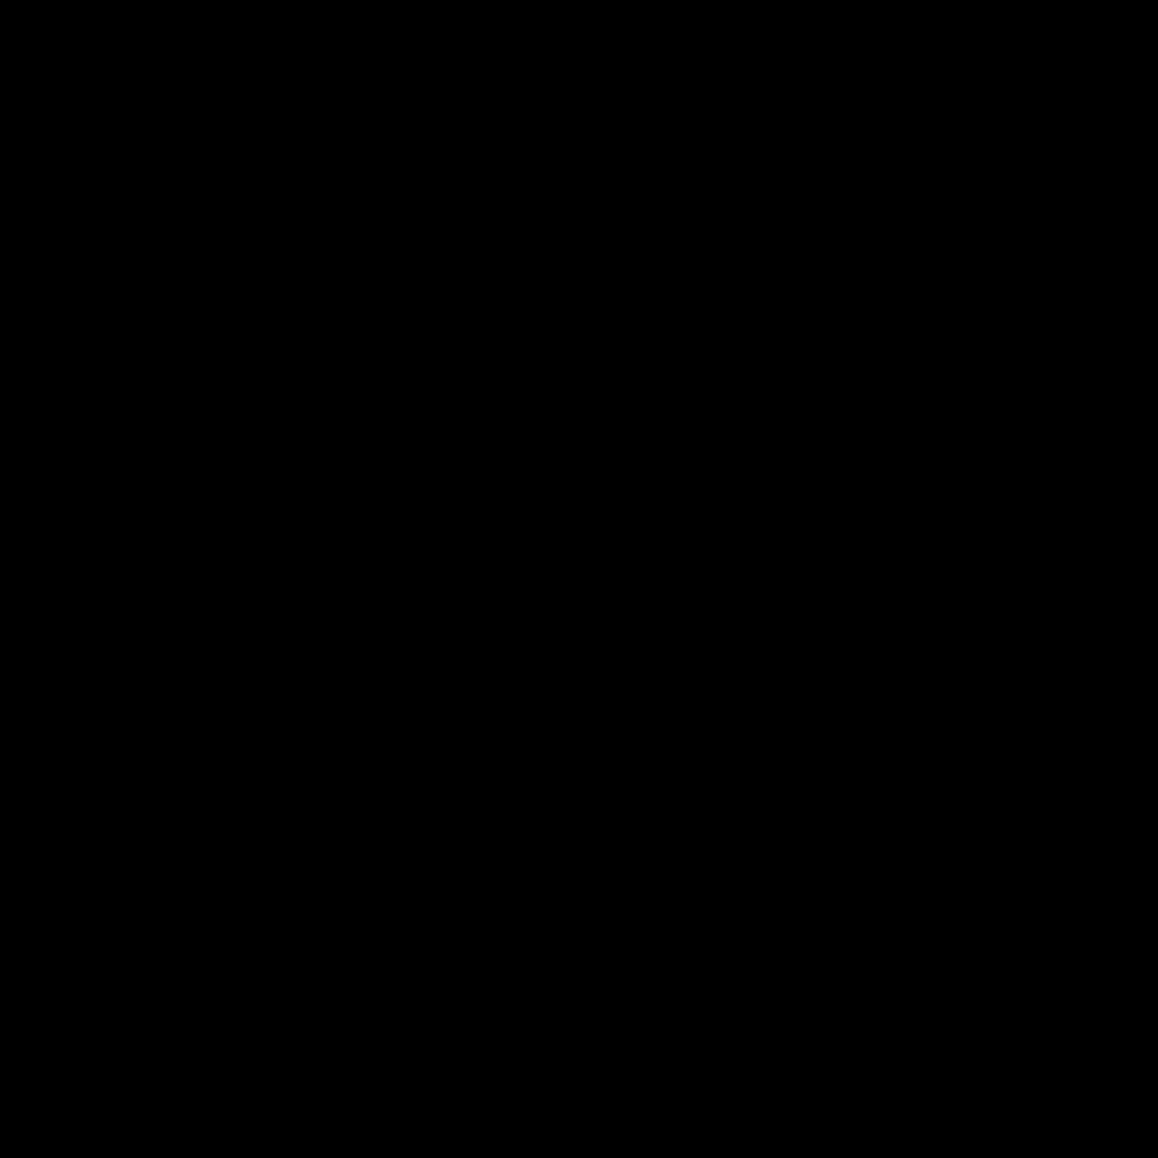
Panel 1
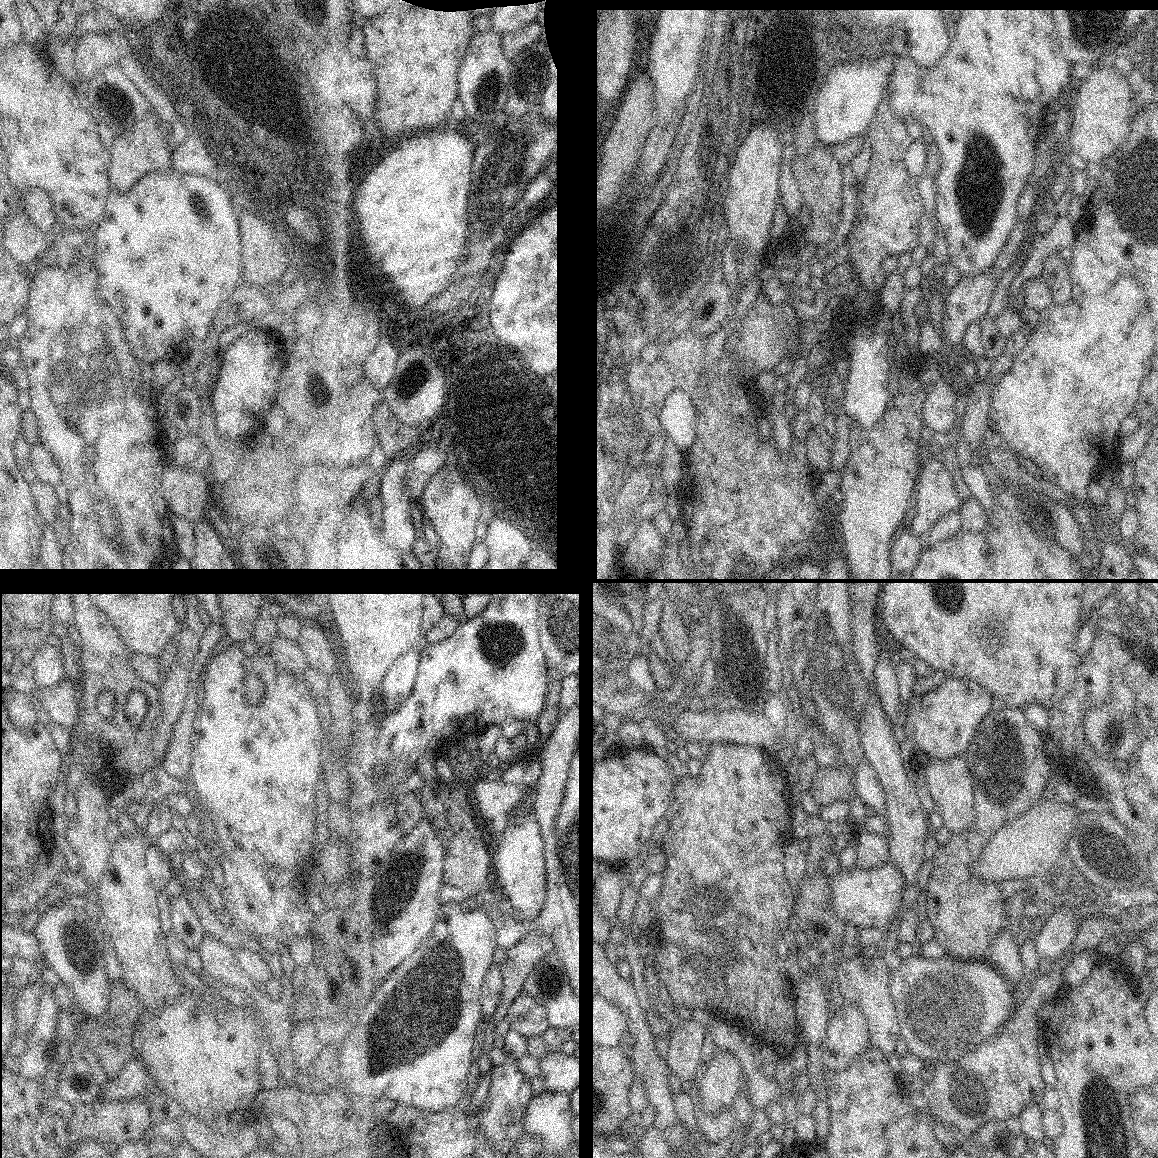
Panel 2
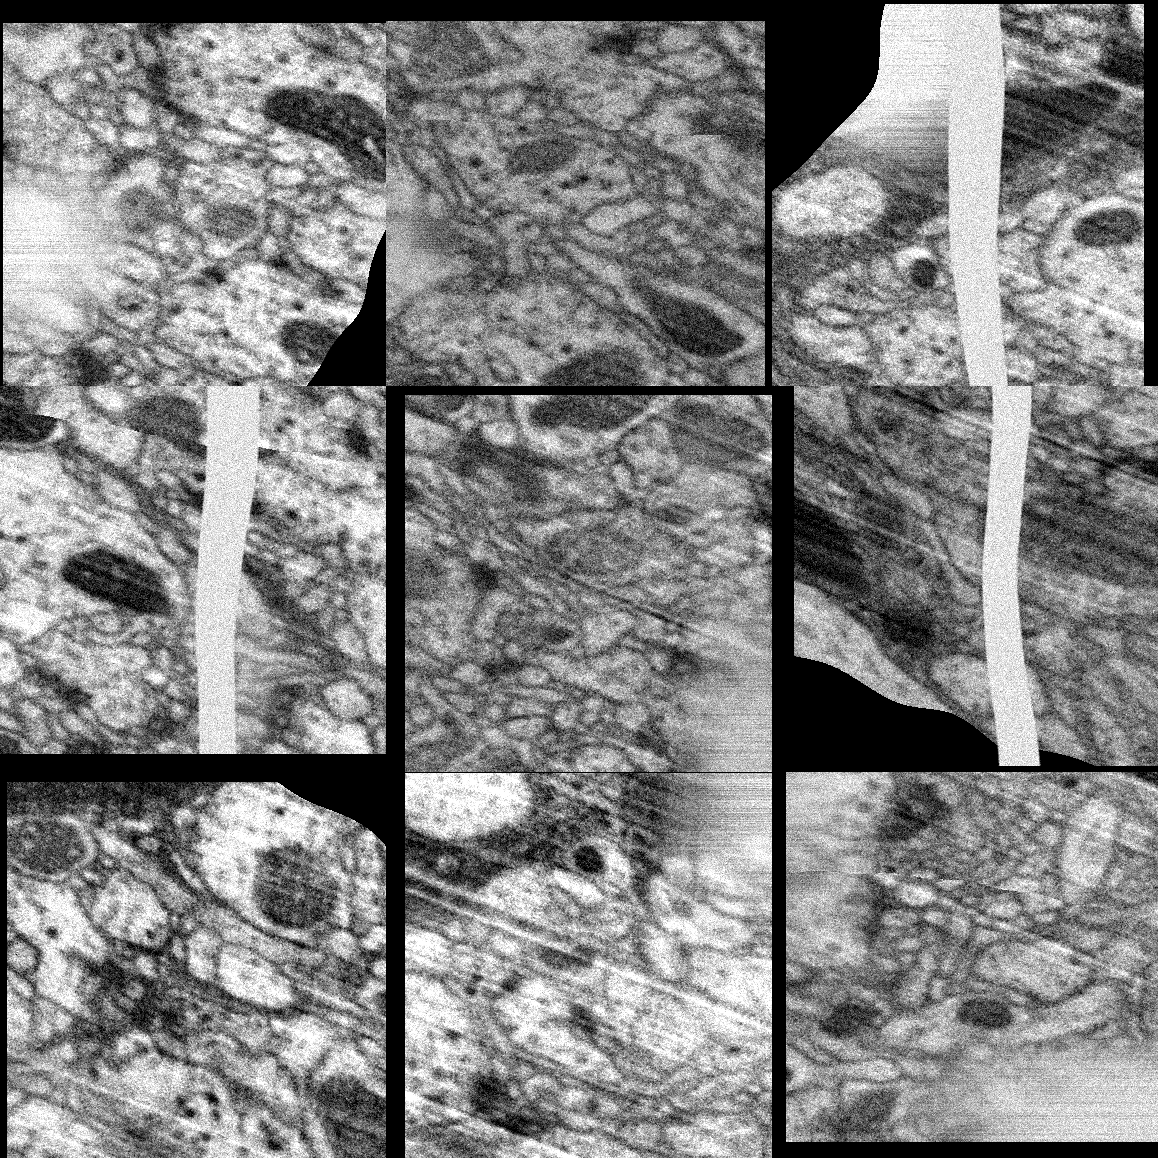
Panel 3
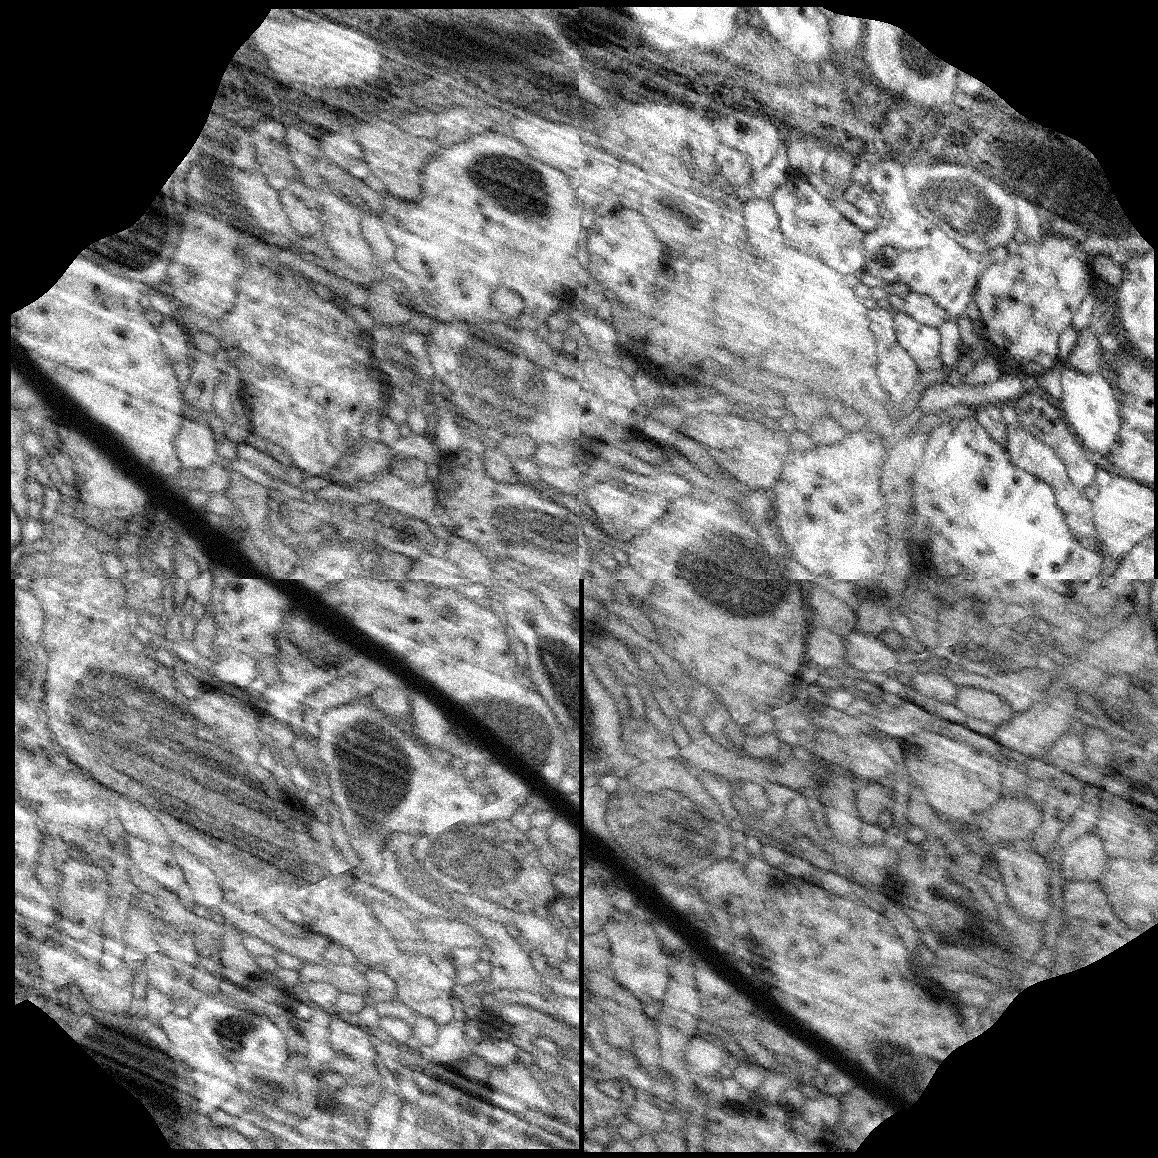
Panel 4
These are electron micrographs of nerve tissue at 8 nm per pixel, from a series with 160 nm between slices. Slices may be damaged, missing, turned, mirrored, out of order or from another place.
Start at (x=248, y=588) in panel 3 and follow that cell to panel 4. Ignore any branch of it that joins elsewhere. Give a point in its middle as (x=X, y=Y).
(x=194, y=444)

